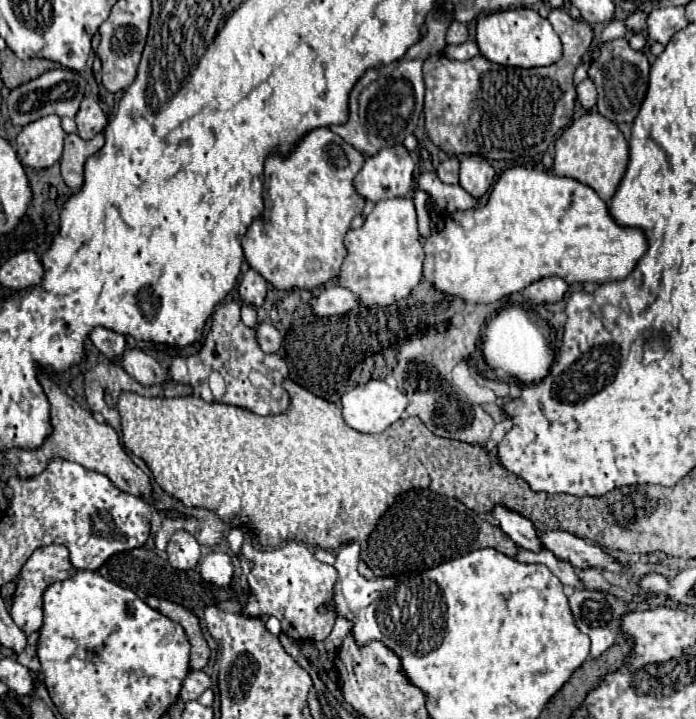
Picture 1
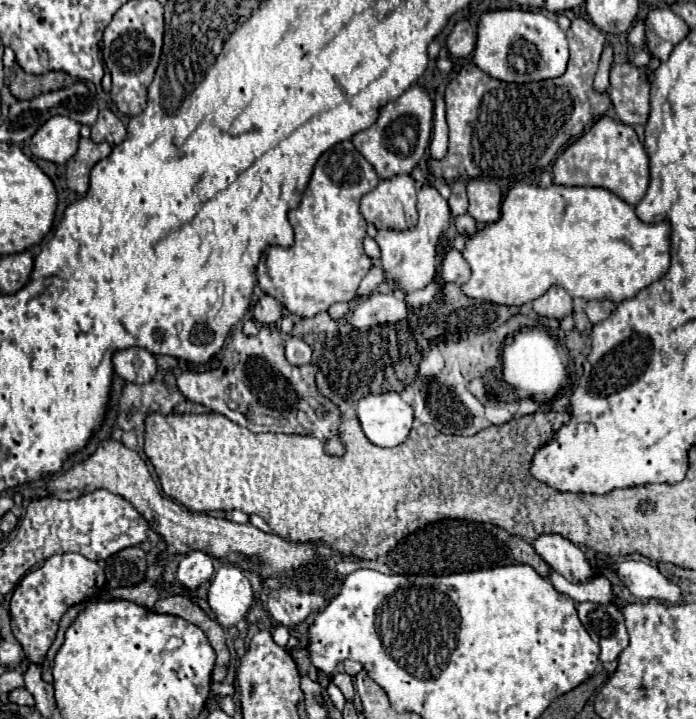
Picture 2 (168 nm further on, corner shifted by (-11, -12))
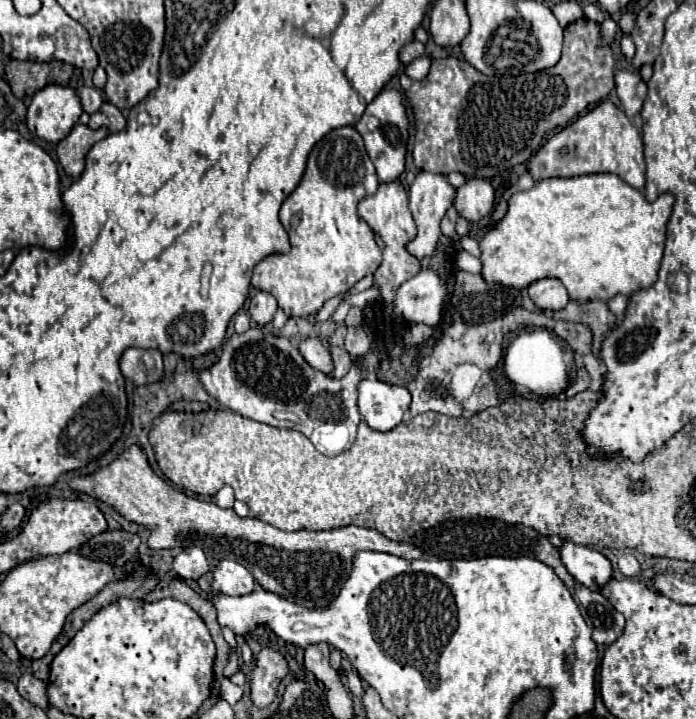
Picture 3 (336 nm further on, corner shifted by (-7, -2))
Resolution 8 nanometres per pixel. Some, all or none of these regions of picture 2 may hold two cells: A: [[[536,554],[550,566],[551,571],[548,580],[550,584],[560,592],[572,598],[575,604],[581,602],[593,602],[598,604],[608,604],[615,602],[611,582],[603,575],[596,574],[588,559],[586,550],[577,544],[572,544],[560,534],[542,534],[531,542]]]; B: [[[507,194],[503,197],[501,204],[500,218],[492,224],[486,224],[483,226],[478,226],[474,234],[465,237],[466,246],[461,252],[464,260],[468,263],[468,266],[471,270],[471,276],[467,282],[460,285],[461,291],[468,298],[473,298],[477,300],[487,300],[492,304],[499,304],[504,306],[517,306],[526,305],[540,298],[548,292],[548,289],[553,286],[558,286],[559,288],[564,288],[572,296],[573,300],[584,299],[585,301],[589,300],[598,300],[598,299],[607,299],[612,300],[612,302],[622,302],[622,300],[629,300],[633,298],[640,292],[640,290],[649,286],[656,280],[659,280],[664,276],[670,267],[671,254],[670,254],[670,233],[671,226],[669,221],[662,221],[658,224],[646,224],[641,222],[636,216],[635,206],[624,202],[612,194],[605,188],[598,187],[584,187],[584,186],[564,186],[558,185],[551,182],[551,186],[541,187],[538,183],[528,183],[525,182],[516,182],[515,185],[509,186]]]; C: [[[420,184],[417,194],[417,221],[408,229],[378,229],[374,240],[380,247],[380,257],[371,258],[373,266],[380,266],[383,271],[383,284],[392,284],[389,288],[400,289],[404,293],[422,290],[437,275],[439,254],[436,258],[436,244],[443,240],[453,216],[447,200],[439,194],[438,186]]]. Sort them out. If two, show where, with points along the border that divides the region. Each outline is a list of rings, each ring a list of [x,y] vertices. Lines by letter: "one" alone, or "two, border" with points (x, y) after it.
A: two, border (551, 570), (557, 571), (570, 581), (583, 581), (596, 574)
B: one
C: one

